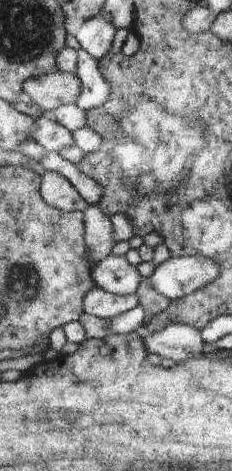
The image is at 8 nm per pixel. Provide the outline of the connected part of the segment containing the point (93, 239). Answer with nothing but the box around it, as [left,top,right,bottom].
[84,204,116,265]

